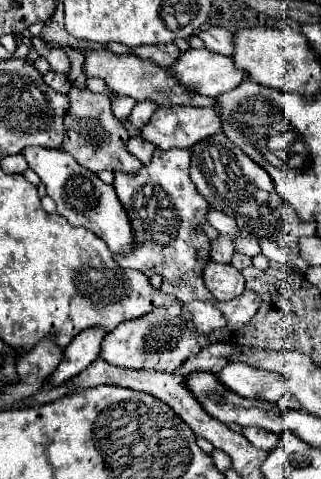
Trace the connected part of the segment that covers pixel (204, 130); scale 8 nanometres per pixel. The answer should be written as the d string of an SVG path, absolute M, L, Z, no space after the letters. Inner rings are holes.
M176 105L176 107L158 107L152 119L144 125L140 131L142 137L150 143L154 143L158 149L190 149L194 143L214 135L222 133L222 123L220 123L220 111L216 111L216 105L212 107L188 107L188 105Z

